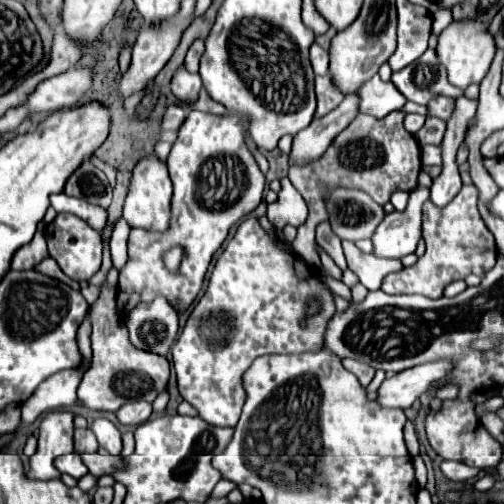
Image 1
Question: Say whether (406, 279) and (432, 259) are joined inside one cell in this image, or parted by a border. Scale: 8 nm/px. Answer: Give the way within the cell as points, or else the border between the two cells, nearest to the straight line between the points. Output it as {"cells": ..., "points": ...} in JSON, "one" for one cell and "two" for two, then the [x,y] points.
{"cells":"one","points":[[422,275]]}

